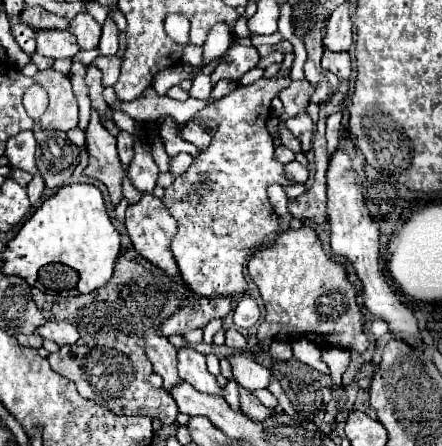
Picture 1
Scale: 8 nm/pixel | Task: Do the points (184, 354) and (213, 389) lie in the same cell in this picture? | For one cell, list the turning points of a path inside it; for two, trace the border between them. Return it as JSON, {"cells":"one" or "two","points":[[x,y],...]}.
{"cells":"one","points":[[184,358]]}

